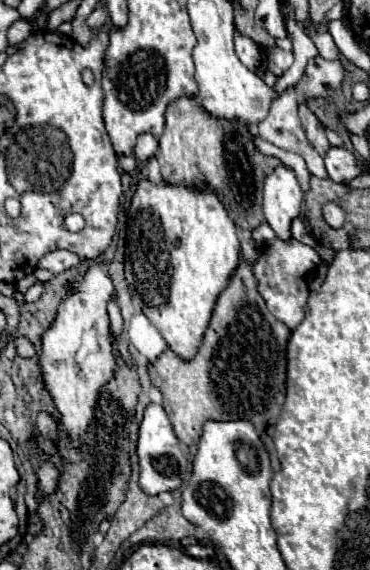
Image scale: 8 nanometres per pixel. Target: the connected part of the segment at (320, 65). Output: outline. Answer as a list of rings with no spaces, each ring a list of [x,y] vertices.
[[[320,56],[312,58],[312,60],[308,62],[308,66],[306,66],[304,76],[302,76],[296,84],[288,86],[288,88],[272,102],[268,116],[260,122],[260,138],[272,142],[274,146],[278,146],[278,148],[282,148],[282,150],[298,152],[298,154],[306,160],[310,174],[312,174],[312,176],[318,176],[318,178],[328,178],[328,174],[326,174],[322,156],[320,156],[320,154],[314,150],[314,146],[308,142],[308,138],[306,138],[306,134],[304,134],[304,130],[302,130],[302,126],[300,126],[298,106],[304,104],[304,102],[308,102],[308,100],[312,100],[312,98],[320,98],[320,96],[328,98],[328,96],[332,96],[334,90],[340,86],[342,78],[344,78],[344,68],[342,68],[340,60],[328,62],[328,60],[322,60]]]

